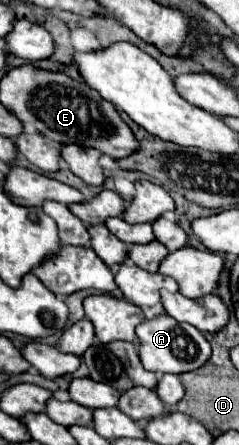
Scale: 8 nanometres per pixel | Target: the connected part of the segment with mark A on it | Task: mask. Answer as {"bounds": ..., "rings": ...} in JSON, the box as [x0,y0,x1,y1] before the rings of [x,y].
{"bounds":[137,313,211,375],"rings":[[[167,313],[157,315],[153,319],[145,319],[141,325],[137,325],[137,339],[137,353],[143,361],[143,367],[155,373],[179,375],[185,371],[193,371],[199,369],[199,365],[203,365],[211,355],[211,345],[199,329],[195,329],[189,323],[179,323],[171,319],[171,315]]]}

